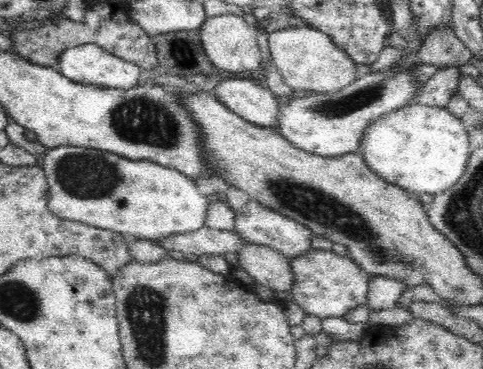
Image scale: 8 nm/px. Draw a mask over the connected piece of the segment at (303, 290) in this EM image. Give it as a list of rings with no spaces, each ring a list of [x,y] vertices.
[[[312,248],[306,254],[290,259],[294,272],[294,285],[289,300],[300,305],[306,314],[318,317],[343,317],[357,306],[368,306],[371,276],[348,255],[340,256],[328,250]]]

